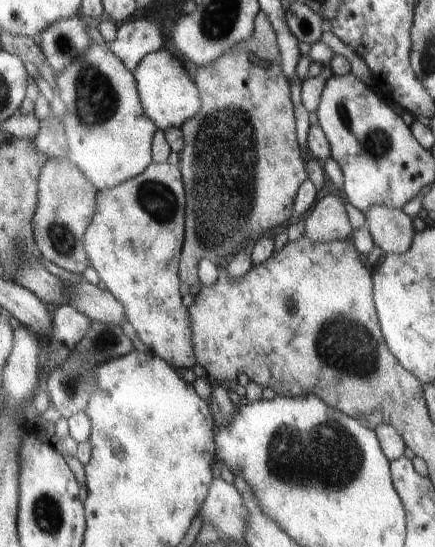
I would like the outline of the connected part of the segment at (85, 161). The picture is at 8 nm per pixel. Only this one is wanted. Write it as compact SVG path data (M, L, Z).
M93 43L64 73L57 74L57 84L59 96L67 106L61 117L70 146L67 158L85 173L99 193L115 188L149 168L154 162L151 145L160 128L146 113L135 74L107 45Z

